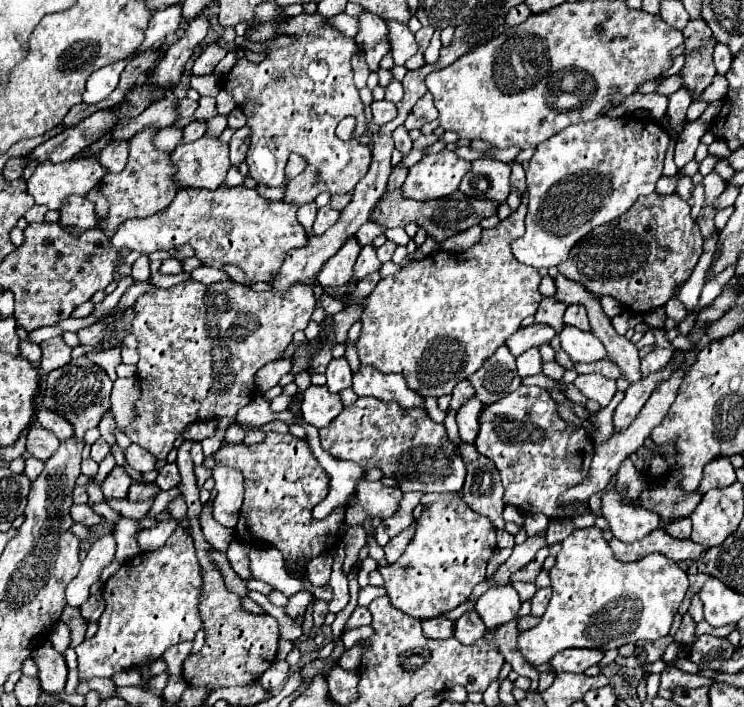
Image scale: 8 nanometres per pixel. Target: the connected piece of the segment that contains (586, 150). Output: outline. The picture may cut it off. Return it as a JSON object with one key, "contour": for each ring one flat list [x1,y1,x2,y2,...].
{"contour":[[598,117,598,121,576,123,562,133,544,141,526,169,528,183,528,215,526,233,516,239,512,253,520,263,534,269,550,269,568,259,570,249,594,227,606,225,626,213,640,195,654,193,656,181,662,177,664,155,668,151,670,137,664,127,652,119,640,117]]}

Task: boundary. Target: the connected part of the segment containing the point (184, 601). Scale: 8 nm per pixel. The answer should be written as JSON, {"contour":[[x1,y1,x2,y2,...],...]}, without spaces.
{"contour":[[178,527,168,543,156,551,146,551,120,569,104,583,102,597,106,609,98,619,98,633,76,647,78,679,114,677,124,669,136,669,154,663,164,651,182,641,194,641,202,627,198,615,200,565,194,553,192,535]]}

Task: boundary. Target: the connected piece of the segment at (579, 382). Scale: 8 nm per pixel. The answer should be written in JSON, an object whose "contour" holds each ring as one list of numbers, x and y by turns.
{"contour":[[590,373,590,375,578,375,574,385,580,389,580,393,586,397,586,399,592,399,592,401,598,401,600,405,608,405,616,393,616,381,612,379,606,379,598,373]]}

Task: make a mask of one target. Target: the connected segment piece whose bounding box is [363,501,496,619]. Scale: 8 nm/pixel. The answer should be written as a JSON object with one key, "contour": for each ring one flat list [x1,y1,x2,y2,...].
{"contour":[[462,501,428,505,418,519,418,529,410,545,392,565,386,563,383,547,374,538,371,519,364,522,363,528,369,545,368,556,378,563,390,601,400,611,418,619,438,617,464,603,472,589,484,581,486,563,496,549,496,529,490,525,490,519,474,513]]}

